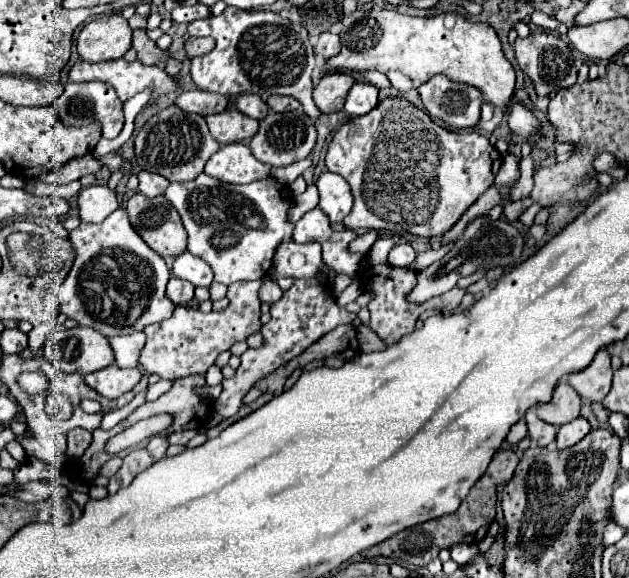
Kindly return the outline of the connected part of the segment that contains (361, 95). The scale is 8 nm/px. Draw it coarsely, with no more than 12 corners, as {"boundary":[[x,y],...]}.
{"boundary":[[356,82],[346,96],[350,116],[368,114],[378,104],[378,88]]}

